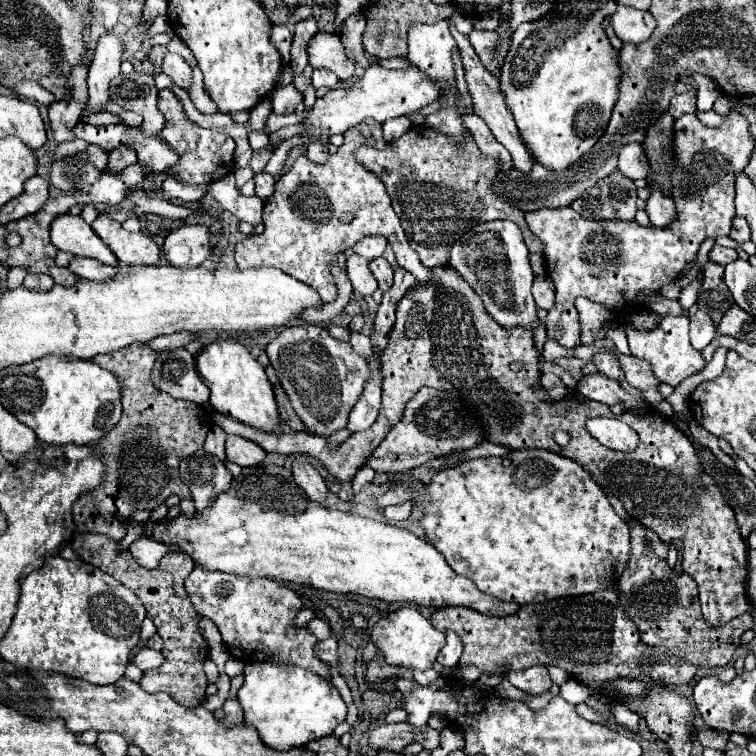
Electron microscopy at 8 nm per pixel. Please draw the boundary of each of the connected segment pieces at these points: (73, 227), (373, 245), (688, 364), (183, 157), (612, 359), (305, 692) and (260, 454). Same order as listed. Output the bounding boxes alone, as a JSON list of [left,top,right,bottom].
[[50,213,118,265],[354,237,388,261],[624,315,704,387],[156,89,236,185],[592,351,620,379],[236,661,346,751],[226,435,266,467]]

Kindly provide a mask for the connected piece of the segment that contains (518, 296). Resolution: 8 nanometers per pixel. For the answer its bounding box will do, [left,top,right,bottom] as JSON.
[450,221,536,329]

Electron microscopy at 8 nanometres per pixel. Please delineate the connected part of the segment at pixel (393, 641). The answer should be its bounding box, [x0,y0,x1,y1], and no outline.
[370,607,444,671]

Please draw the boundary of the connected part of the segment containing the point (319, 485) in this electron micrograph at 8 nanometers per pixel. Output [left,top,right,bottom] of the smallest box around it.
[292,455,328,507]

